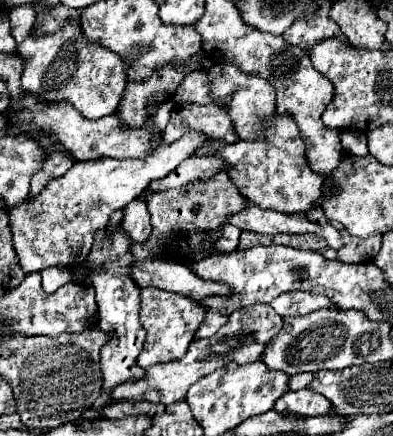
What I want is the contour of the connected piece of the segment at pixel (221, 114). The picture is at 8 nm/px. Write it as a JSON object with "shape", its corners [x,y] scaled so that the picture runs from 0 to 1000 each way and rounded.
{"shape":[[[455,239],[435,261],[425,294],[415,298],[415,321],[440,326],[461,317],[481,294],[527,307],[537,321],[598,326],[603,307],[588,294],[588,275],[573,248],[547,239]]]}

